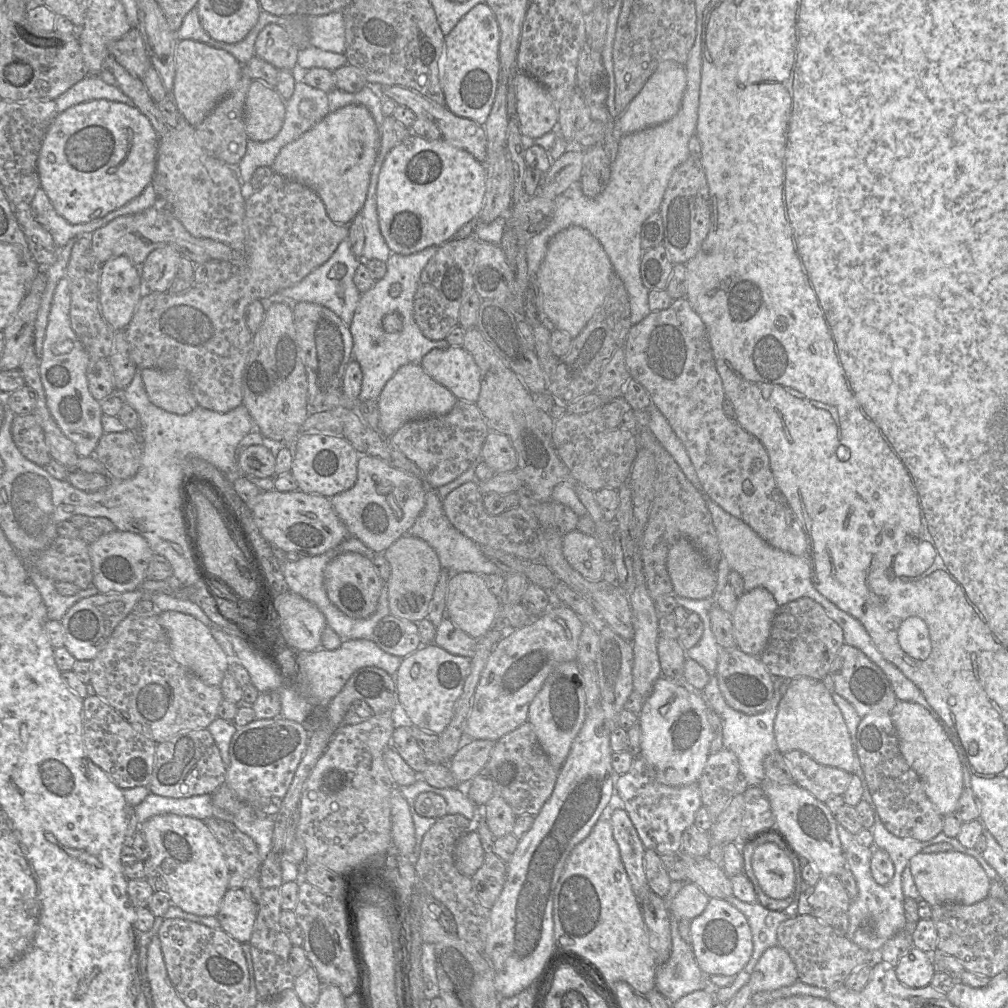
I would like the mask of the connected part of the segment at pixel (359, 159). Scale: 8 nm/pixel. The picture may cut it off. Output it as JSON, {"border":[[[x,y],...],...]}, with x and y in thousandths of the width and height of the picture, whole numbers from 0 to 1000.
{"border":[[[347,103],[327,111],[307,130],[282,145],[269,167],[272,172],[293,179],[312,188],[321,201],[328,219],[335,223],[345,224],[358,211],[361,204],[366,188],[368,170],[376,146],[377,130],[367,110],[359,103]]]}

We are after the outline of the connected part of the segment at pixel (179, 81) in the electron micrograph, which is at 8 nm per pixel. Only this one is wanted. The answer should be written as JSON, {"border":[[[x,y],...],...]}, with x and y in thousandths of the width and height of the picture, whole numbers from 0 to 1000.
{"border":[[[188,39],[178,40],[174,56],[174,78],[170,97],[183,119],[194,126],[229,92],[240,74],[240,64],[227,52]]]}

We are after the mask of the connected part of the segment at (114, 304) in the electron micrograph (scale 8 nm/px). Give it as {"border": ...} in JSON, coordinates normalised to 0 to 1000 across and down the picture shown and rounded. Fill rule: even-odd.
{"border":[[[125,254],[109,257],[101,264],[98,283],[99,309],[113,328],[124,327],[143,293],[139,265],[134,264]]]}

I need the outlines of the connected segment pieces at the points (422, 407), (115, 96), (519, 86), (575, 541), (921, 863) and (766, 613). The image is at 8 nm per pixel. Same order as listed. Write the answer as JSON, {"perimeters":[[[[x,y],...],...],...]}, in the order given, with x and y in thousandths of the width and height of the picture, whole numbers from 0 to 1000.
{"perimeters":[[[[417,361],[400,362],[384,378],[375,395],[377,409],[375,428],[381,434],[388,434],[405,418],[445,410],[452,399],[453,395],[448,389],[427,374]]],[[[86,74],[61,93],[55,101],[58,112],[61,112],[76,103],[96,98],[132,104],[132,100],[116,84],[106,83],[99,74]]],[[[511,72],[513,117],[519,135],[528,138],[548,130],[555,118],[553,103],[533,79]]],[[[568,526],[559,532],[558,547],[564,561],[580,574],[587,577],[598,574],[600,554],[589,532]]],[[[951,844],[913,845],[903,852],[902,860],[913,891],[923,899],[938,896],[964,898],[981,889],[983,873],[971,855],[960,847]]],[[[751,582],[733,592],[725,609],[731,642],[754,652],[762,640],[767,614],[773,601],[760,583]]]]}

